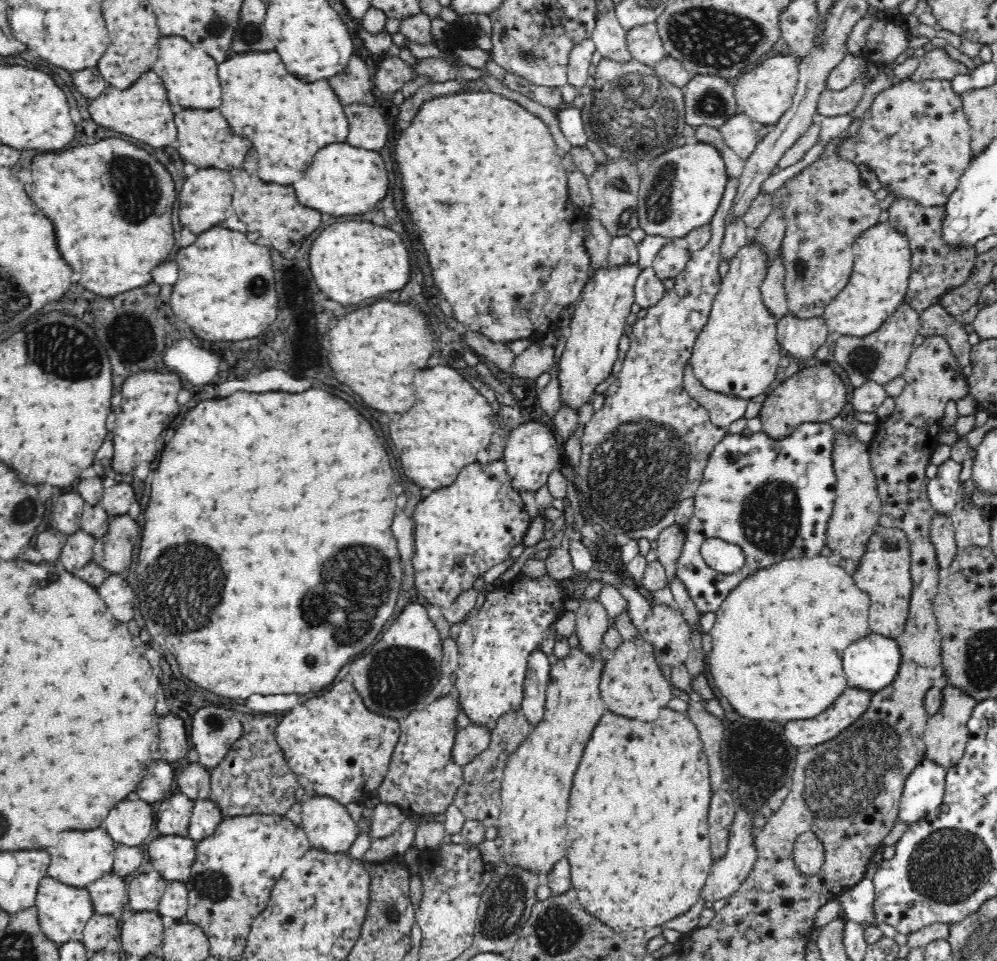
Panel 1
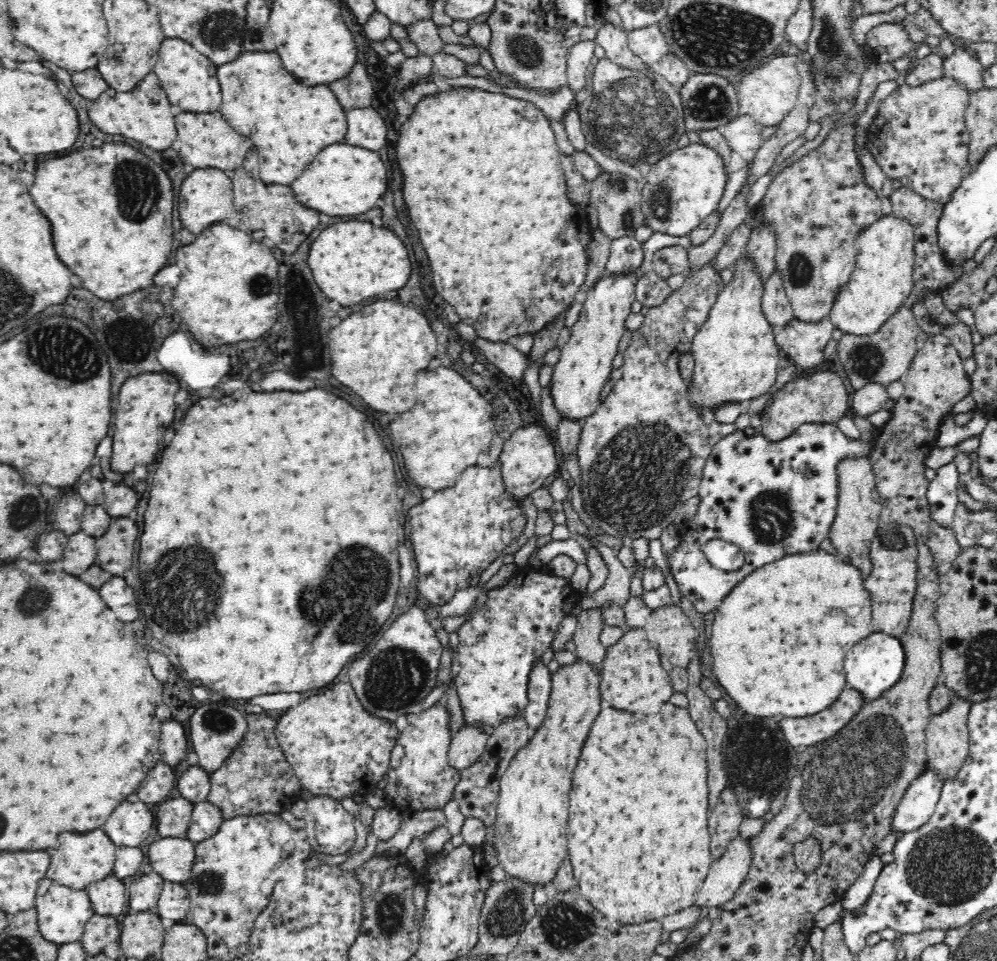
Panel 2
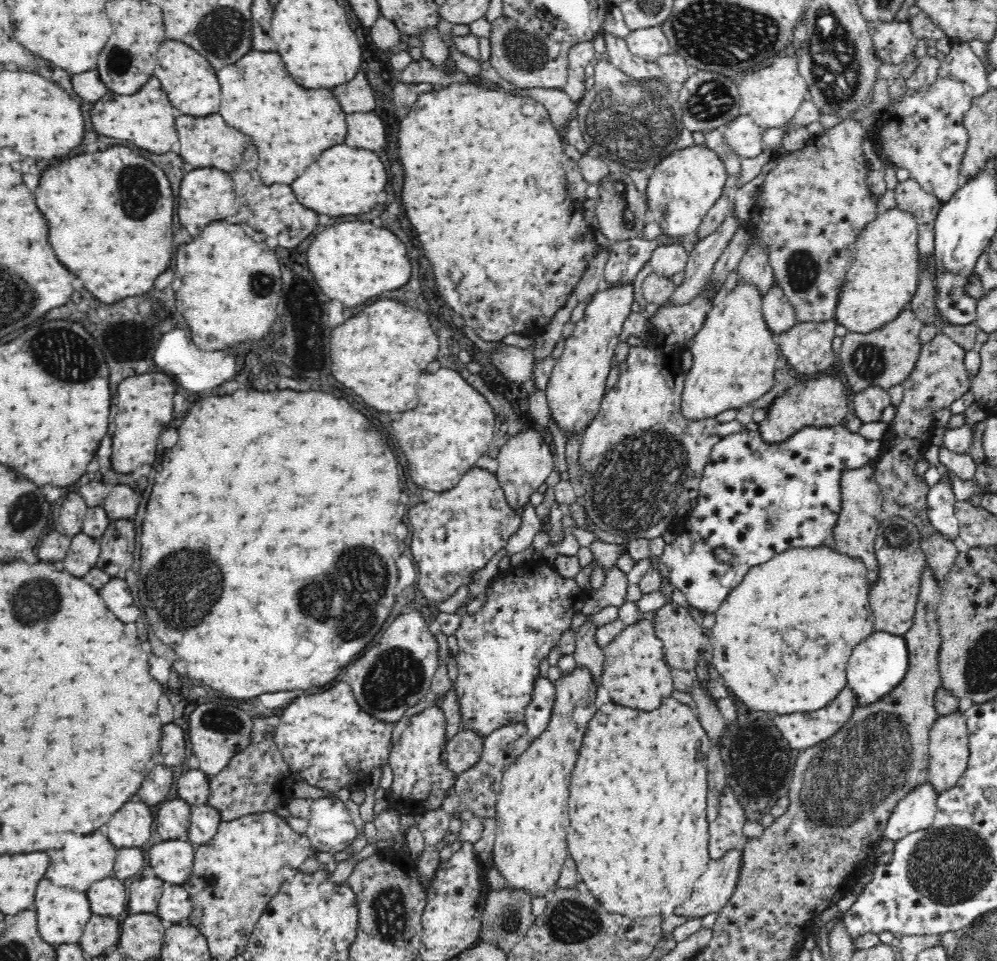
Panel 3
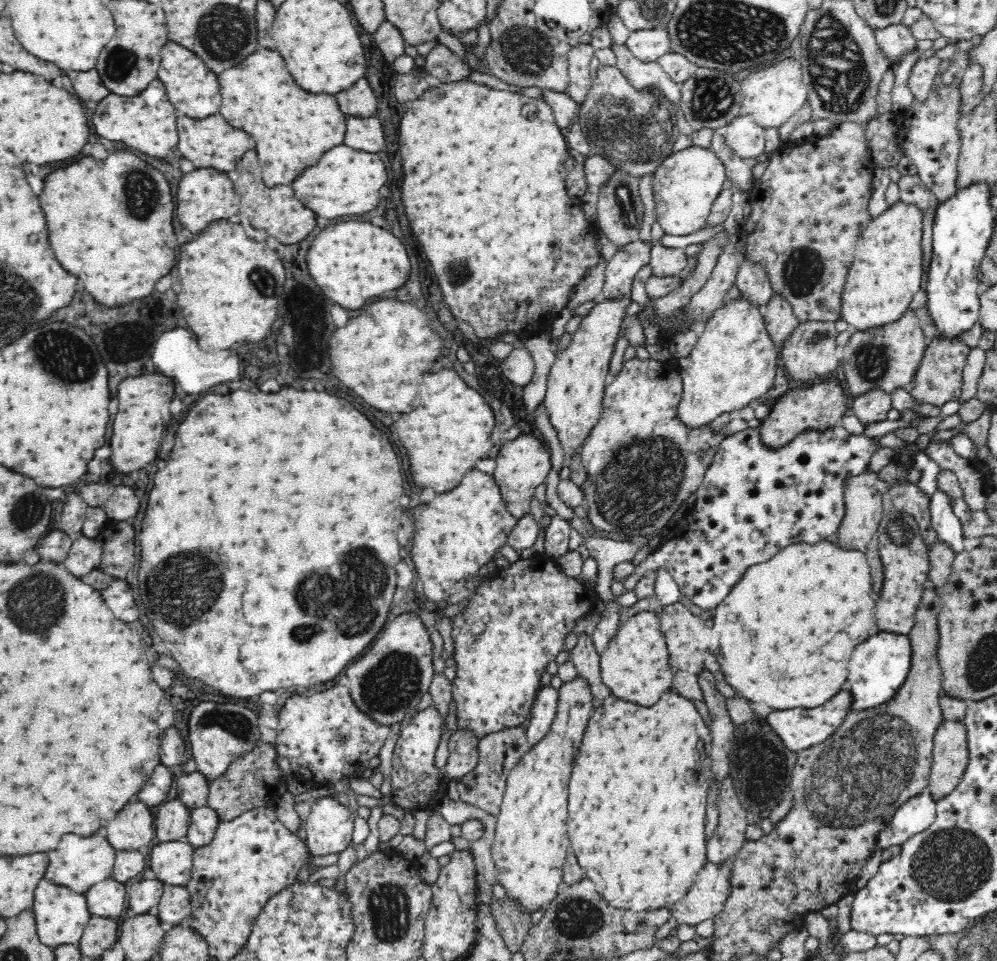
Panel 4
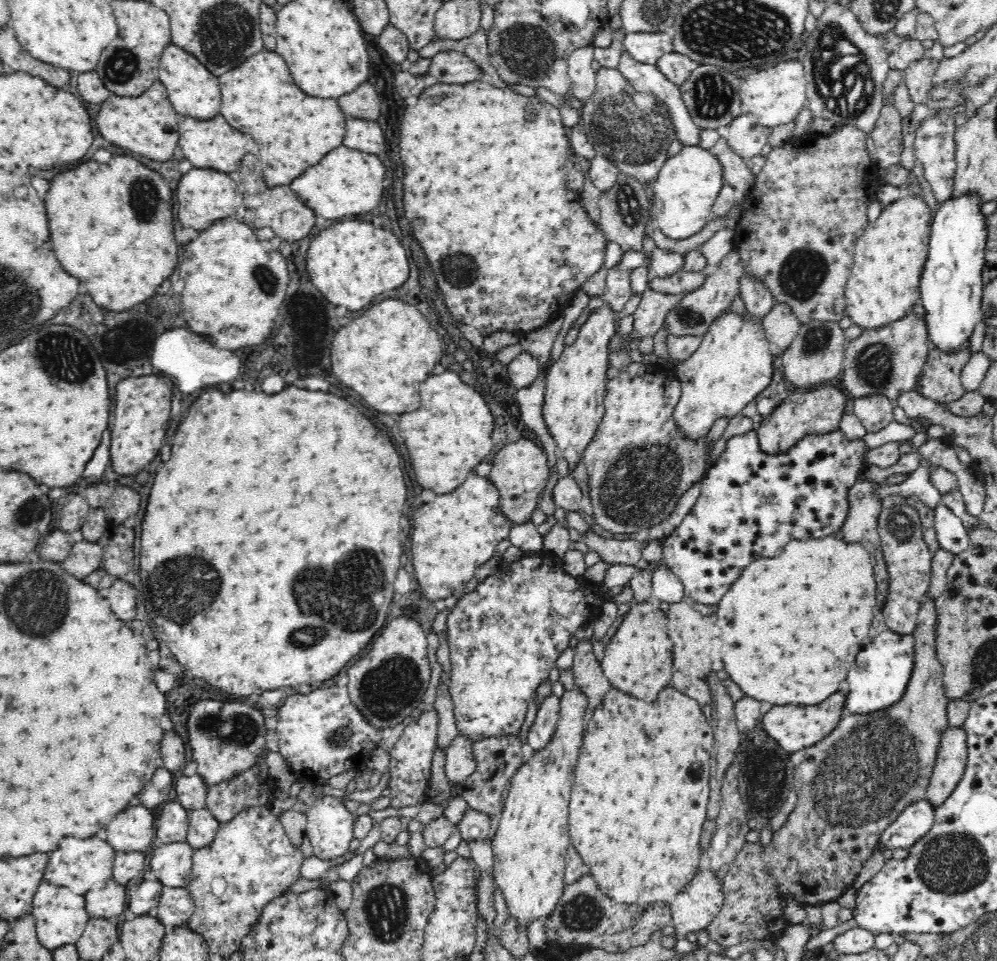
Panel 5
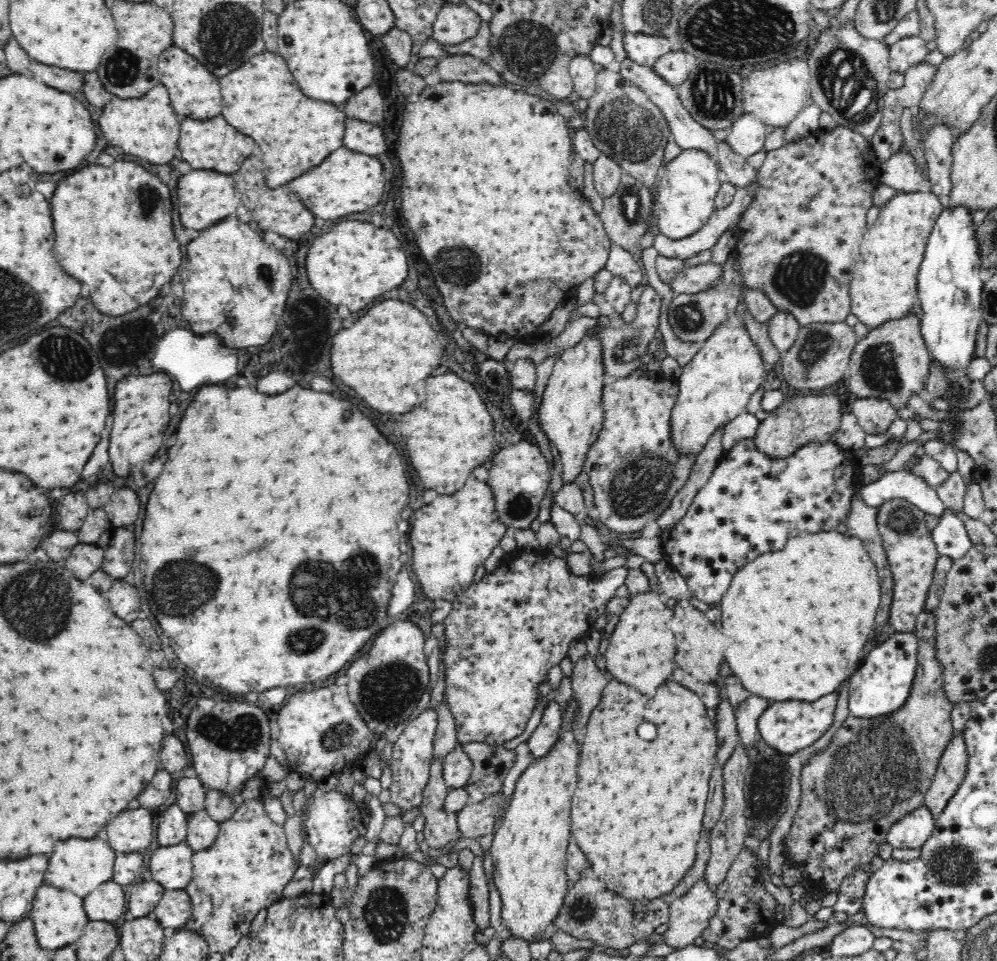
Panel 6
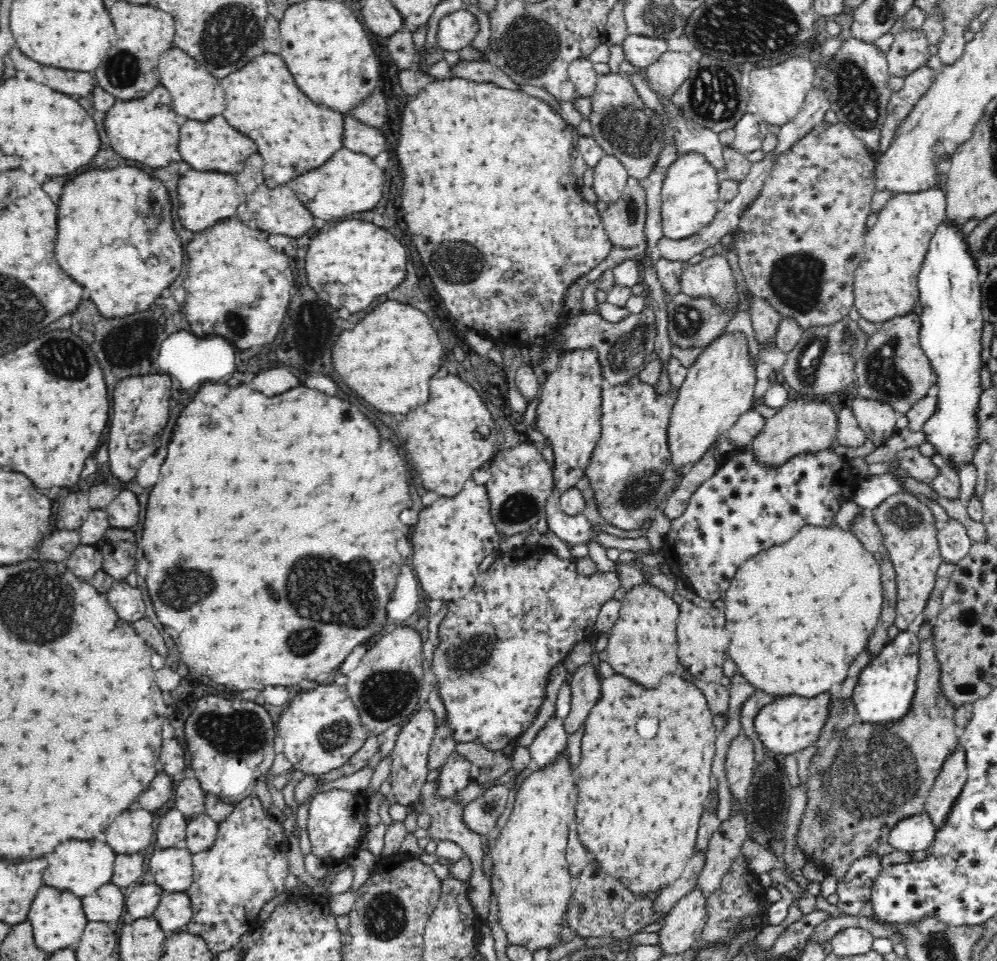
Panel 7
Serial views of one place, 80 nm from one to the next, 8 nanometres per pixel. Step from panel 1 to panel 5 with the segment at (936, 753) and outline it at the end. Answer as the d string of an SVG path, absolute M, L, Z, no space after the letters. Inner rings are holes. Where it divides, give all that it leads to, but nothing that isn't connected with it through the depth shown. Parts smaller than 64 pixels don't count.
M950 726L940 742L937 762L926 800L933 809L940 808L963 778L967 766L967 736L962 728Z

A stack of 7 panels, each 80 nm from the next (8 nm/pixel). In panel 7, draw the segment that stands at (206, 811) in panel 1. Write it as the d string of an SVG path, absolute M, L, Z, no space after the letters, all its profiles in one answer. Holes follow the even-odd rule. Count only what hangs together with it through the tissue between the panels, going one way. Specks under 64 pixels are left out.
M205 812L188 819L185 845L192 855L212 848L218 827L219 823L212 820Z

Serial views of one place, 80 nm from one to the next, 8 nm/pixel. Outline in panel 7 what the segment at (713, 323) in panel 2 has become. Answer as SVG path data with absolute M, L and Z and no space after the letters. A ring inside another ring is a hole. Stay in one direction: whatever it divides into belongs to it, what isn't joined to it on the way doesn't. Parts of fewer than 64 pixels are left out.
M726 331L688 368L684 382L676 389L667 429L669 460L677 472L698 464L712 445L736 425L738 418L751 410L755 370L756 361L748 352L745 335Z

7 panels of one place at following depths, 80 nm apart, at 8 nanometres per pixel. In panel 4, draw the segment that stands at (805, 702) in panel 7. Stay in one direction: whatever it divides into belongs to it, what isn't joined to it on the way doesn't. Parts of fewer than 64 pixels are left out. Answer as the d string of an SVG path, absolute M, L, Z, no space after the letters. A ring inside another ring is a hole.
M838 692L836 696L832 696L828 702L824 702L822 706L816 706L812 710L808 708L790 708L790 710L774 710L766 716L766 722L784 743L784 746L792 752L804 750L822 742L824 738L828 738L840 723L846 718L846 715L851 711L852 696L848 692Z

